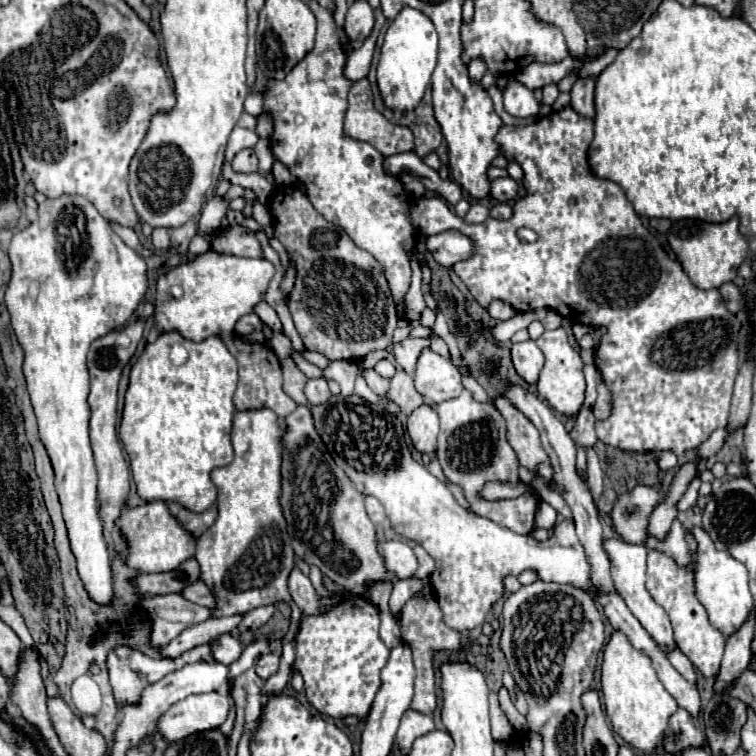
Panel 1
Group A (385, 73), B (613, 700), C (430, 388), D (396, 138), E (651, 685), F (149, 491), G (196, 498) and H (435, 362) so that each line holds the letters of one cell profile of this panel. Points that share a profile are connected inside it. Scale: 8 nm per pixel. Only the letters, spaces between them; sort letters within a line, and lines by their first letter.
A
B E
C H
D
F G

